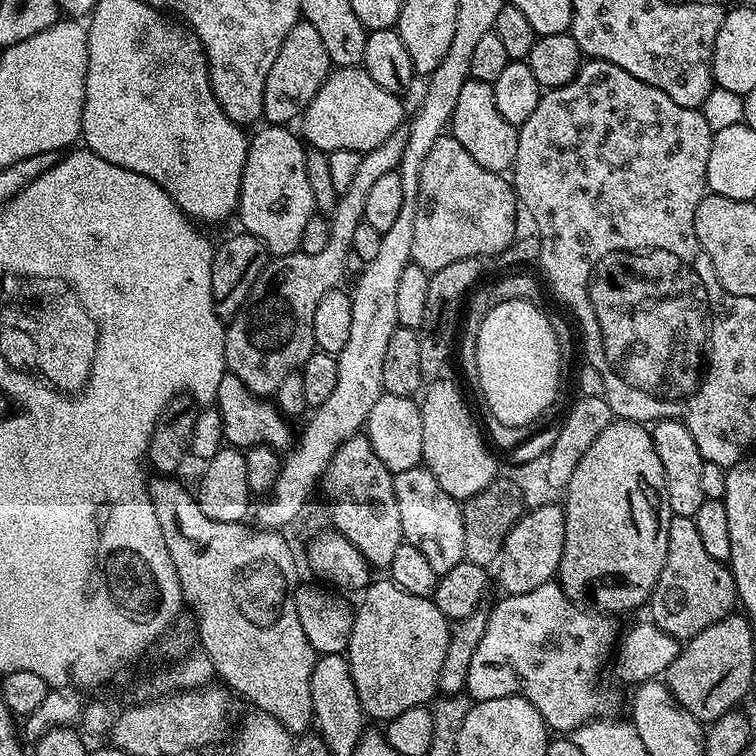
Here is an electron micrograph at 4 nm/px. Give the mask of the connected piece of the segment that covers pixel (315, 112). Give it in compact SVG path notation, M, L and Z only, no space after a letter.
M363 66L336 68L329 72L310 106L306 106L298 128L303 139L319 152L354 150L363 154L374 150L374 146L382 146L405 123L404 104L400 100L403 99L397 93L382 90Z

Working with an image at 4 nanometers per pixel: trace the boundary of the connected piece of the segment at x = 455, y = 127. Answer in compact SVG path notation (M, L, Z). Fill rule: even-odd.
M470 78L462 86L462 91L458 94L458 103L454 105L450 135L458 142L462 142L466 154L470 154L470 158L474 158L478 166L486 166L486 170L491 172L507 173L518 154L517 125L502 118L502 113L494 102L491 84L481 80Z

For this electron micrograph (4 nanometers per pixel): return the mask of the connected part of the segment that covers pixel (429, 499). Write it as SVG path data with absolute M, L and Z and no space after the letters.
M423 466L414 470L402 470L392 477L394 482L394 498L398 498L398 514L402 521L404 543L415 546L416 549L430 561L430 566L437 577L446 574L446 570L454 570L464 559L466 546L466 530L464 529L464 510L461 501L455 500L442 486L438 486L438 478L430 474L430 470Z

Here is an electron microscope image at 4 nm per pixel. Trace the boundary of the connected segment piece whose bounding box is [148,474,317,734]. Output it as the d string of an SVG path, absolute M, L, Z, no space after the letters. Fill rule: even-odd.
M160 474L149 479L148 493L150 502L154 502L154 514L158 514L158 526L162 526L162 538L166 538L166 550L170 550L170 562L174 562L174 570L178 574L180 592L189 605L192 603L192 608L196 611L196 628L200 631L200 644L204 647L201 649L203 655L207 656L208 661L212 663L213 673L217 677L221 676L224 679L221 681L231 688L237 697L245 696L252 703L253 709L270 714L288 732L307 733L314 724L312 699L310 698L310 674L314 674L317 653L307 641L306 633L302 630L302 625L298 620L298 614L295 613L293 592L298 585L298 578L296 578L296 556L292 553L291 546L280 537L283 535L276 530L257 530L244 522L231 524L230 522L214 522L212 518L206 518L206 514L202 514L202 506L196 501L195 495L191 491L187 492L171 475Z

